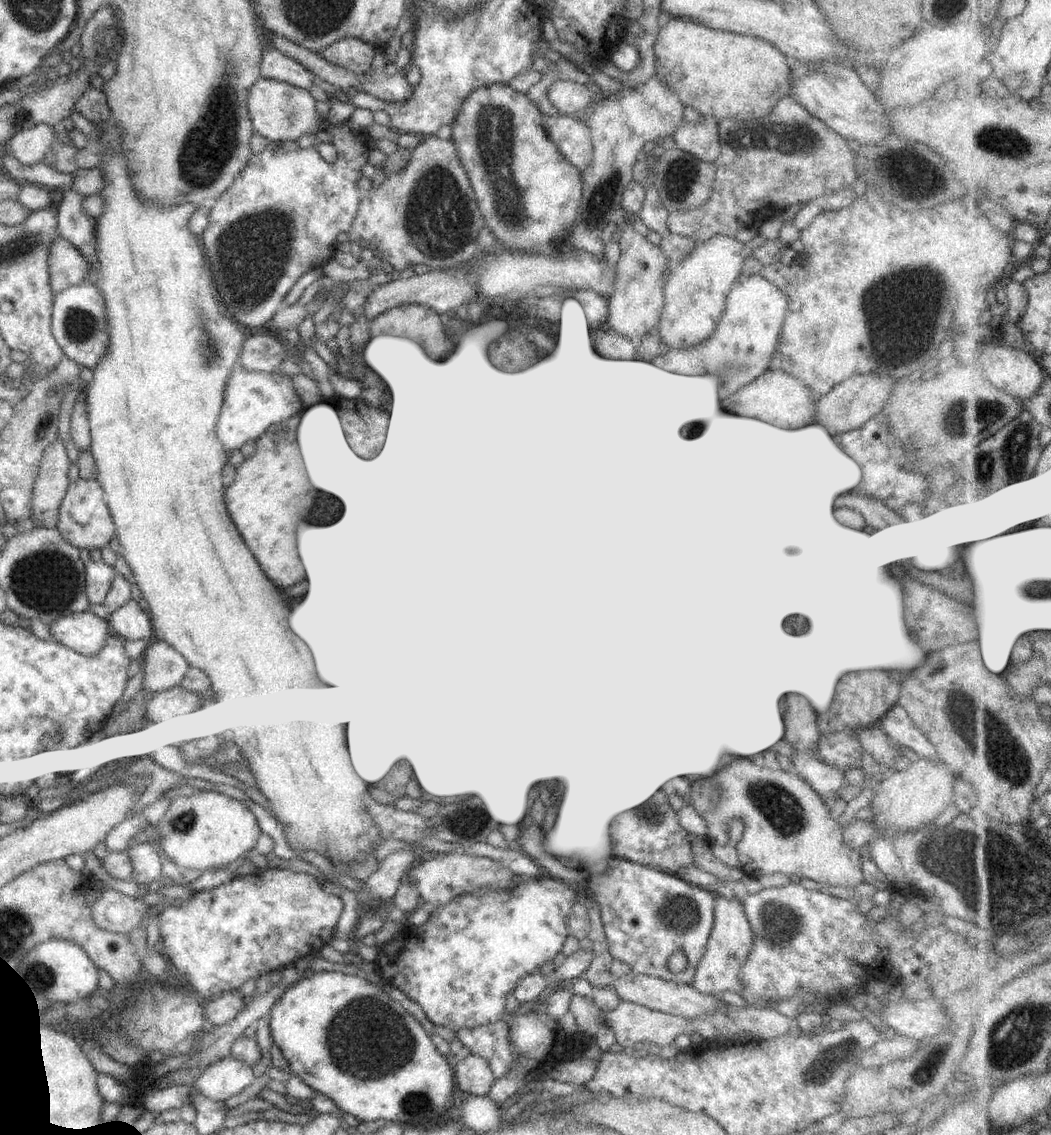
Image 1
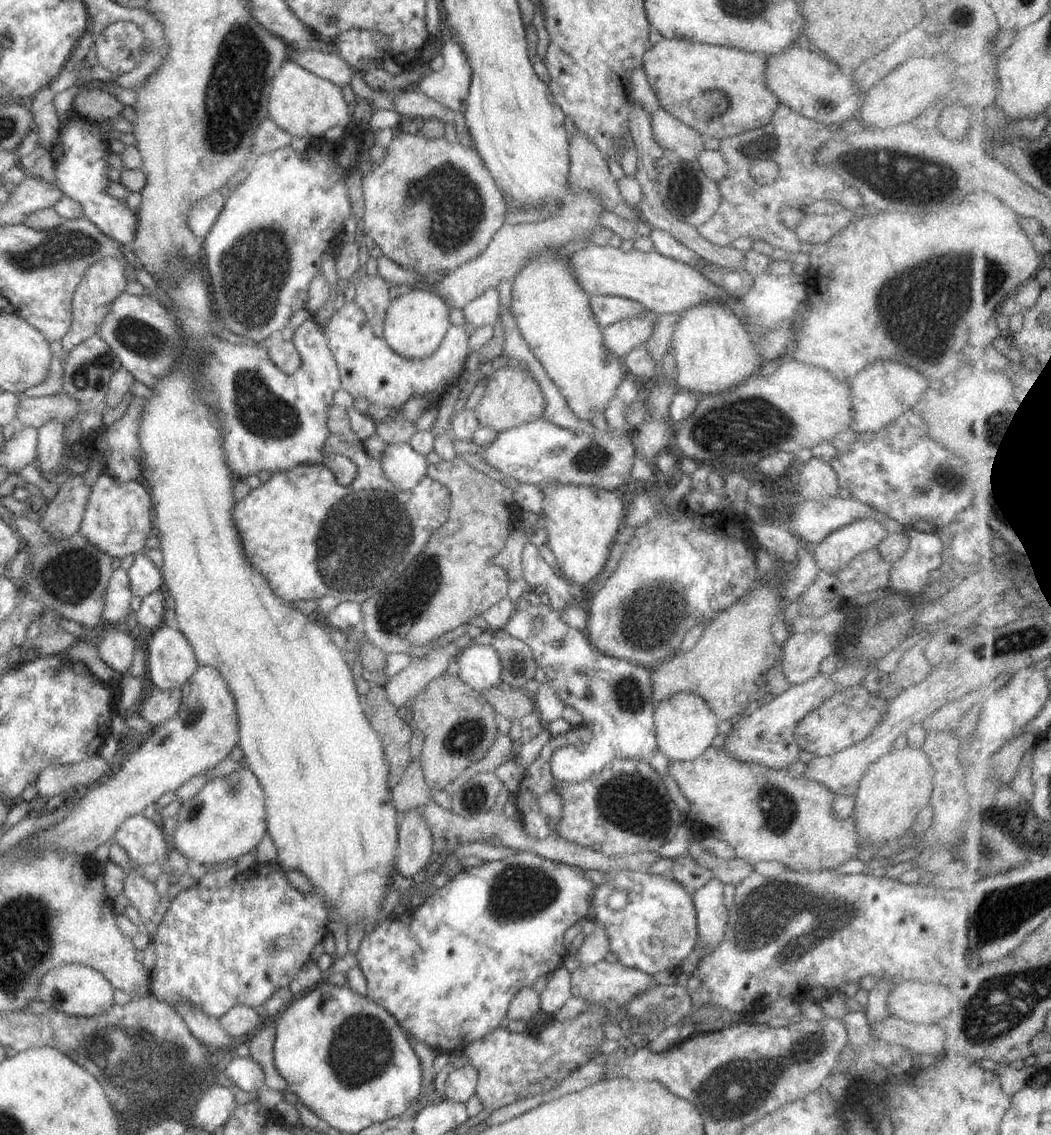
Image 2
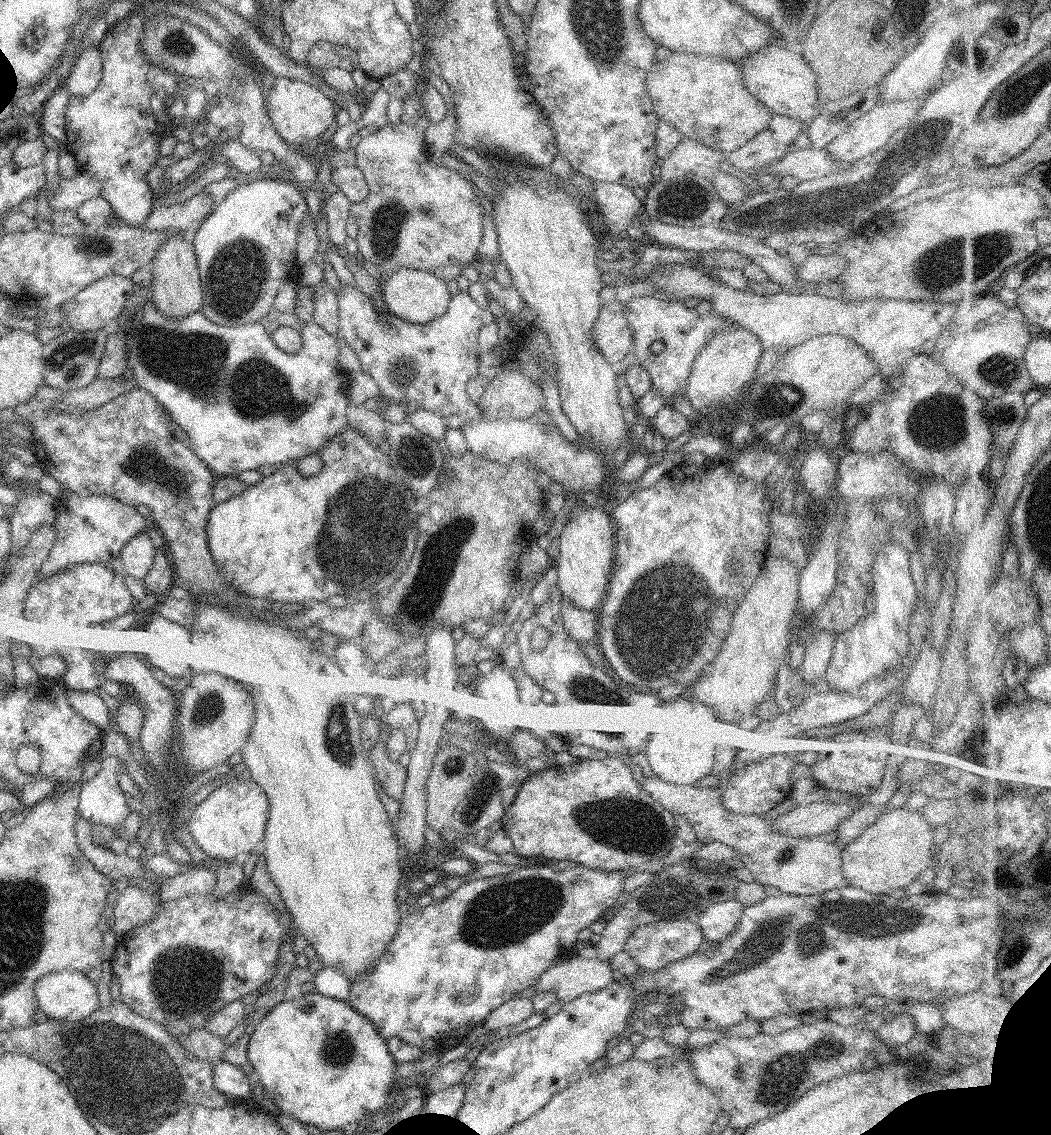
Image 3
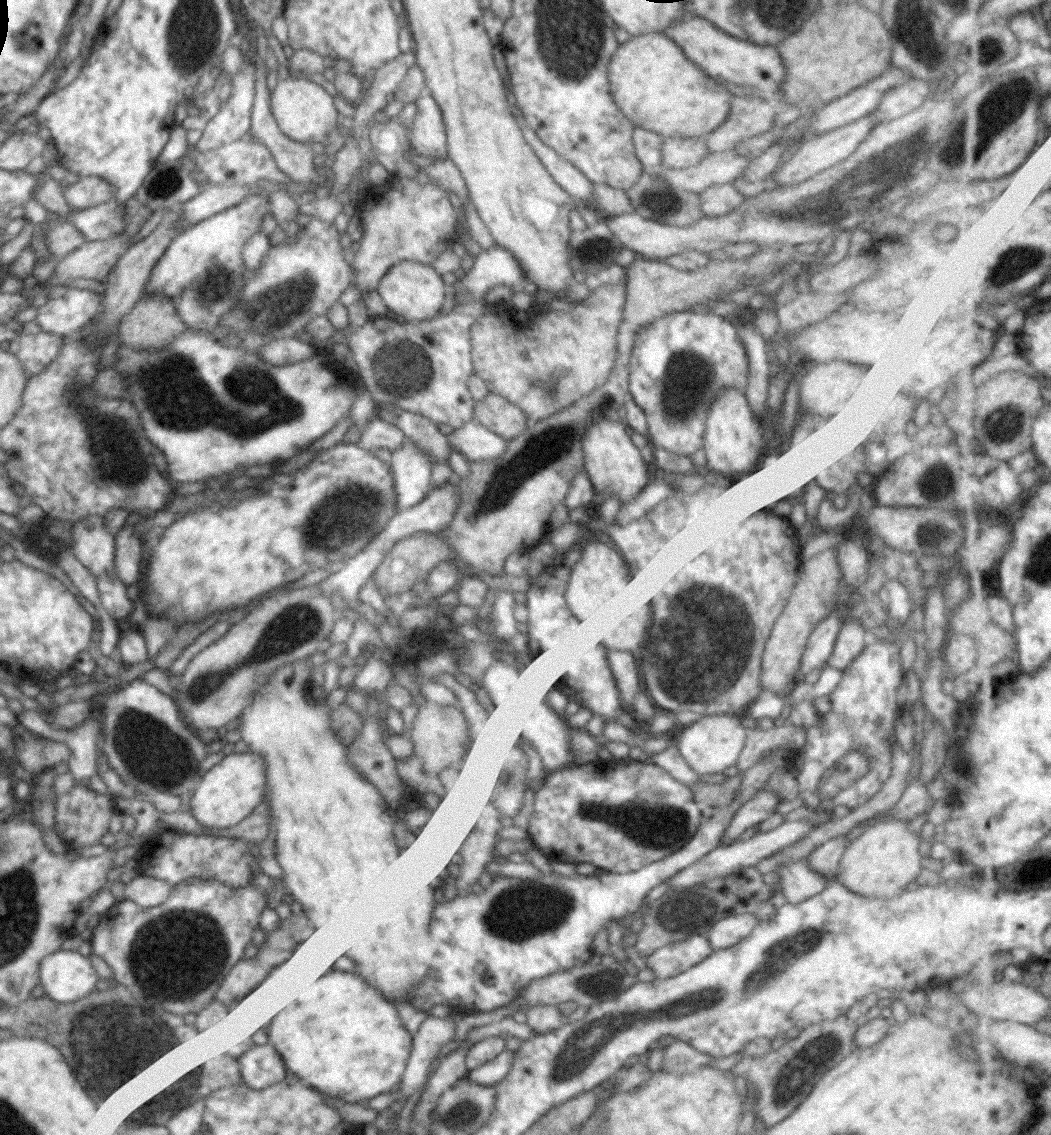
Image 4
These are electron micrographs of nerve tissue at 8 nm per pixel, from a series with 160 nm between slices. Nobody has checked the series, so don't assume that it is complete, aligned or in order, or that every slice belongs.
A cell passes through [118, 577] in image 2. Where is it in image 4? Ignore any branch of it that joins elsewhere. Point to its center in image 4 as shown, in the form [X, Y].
[29, 622]

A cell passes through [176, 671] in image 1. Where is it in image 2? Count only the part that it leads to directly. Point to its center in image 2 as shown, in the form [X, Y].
[170, 660]

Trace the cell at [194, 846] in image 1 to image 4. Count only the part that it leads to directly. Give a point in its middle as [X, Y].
[233, 788]

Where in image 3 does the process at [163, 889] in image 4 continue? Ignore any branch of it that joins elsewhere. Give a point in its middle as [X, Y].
[131, 907]

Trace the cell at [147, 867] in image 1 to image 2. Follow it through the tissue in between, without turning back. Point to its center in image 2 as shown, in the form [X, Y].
[143, 841]

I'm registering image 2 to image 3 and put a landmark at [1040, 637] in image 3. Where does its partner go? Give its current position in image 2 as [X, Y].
[1044, 612]

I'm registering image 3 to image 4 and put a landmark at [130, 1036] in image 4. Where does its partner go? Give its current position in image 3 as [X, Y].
[133, 1070]

